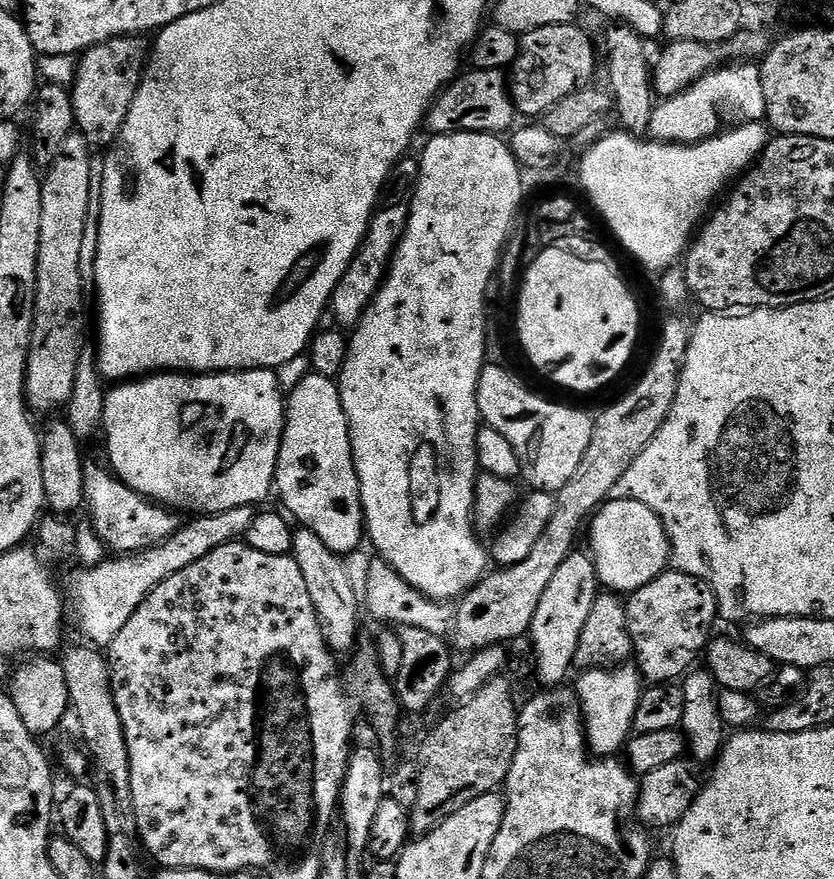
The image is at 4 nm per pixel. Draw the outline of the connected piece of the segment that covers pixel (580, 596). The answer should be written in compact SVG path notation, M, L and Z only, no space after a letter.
M580 551L571 552L566 562L558 566L554 578L550 578L550 586L546 586L546 594L542 594L542 602L538 602L538 610L534 610L530 637L536 655L536 676L544 686L563 685L568 671L573 671L578 638L582 638L582 629L598 595L595 562L587 551Z

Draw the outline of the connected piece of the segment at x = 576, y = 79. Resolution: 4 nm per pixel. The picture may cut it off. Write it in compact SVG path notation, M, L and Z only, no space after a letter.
M579 23L542 26L542 30L530 30L525 36L520 37L520 52L510 67L510 91L517 113L521 117L543 117L545 112L562 102L562 98L577 91L585 82L591 81L588 79L596 72L596 48L592 45L591 38L580 27Z

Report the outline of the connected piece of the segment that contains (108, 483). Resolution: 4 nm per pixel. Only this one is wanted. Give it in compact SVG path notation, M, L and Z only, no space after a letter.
M88 462L84 466L86 512L92 515L92 524L101 542L113 548L113 553L135 554L169 540L178 527L177 513L149 500L147 496L140 496L133 488L123 484L115 472L101 464Z

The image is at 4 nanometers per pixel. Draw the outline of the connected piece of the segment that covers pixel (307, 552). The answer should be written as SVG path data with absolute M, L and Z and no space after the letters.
M307 526L297 527L293 531L290 554L298 562L302 576L306 578L306 590L310 590L310 600L314 602L320 624L324 628L324 640L328 647L336 654L348 651L351 653L357 647L356 631L360 628L362 605L354 598L345 561L332 552L330 546L326 546L326 542L322 542L322 538L318 538L318 534Z

